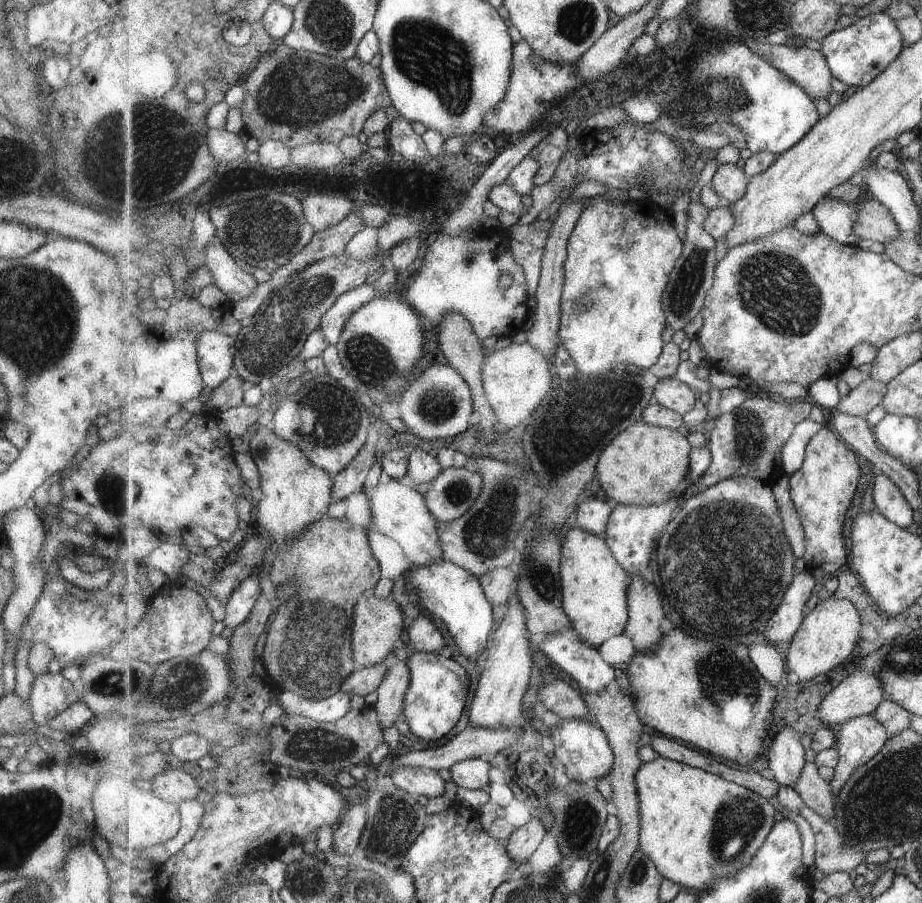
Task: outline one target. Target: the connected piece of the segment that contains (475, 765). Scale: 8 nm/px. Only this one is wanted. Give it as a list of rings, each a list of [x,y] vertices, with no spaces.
[[[467,759],[450,768],[452,780],[457,786],[468,789],[484,789],[487,790],[489,784],[489,770],[492,764],[485,760]]]

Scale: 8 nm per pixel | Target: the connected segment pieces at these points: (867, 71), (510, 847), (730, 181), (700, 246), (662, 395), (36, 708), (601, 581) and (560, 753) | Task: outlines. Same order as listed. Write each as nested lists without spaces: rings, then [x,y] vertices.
[[[883,11],[871,13],[852,25],[835,31],[821,42],[820,51],[826,56],[832,74],[851,91],[860,90],[875,81],[904,49],[904,38],[896,19]]]
[[[539,817],[531,818],[528,823],[516,829],[511,838],[506,842],[506,849],[509,856],[521,864],[521,862],[529,862],[529,858],[535,854],[535,850],[539,848],[539,844],[545,840],[547,828]]]
[[[732,163],[720,165],[711,180],[714,192],[729,205],[746,195],[749,183],[744,169]]]
[[[690,201],[688,209],[686,232],[687,237],[684,242],[684,253],[677,261],[676,268],[670,274],[668,288],[664,292],[664,309],[673,330],[685,328],[697,312],[704,308],[706,296],[715,282],[715,269],[717,264],[717,250],[715,250],[715,240],[704,227],[704,222],[710,215],[710,210],[701,201]]]
[[[674,377],[662,379],[654,387],[654,401],[685,416],[698,401],[692,387]]]
[[[45,671],[35,675],[26,699],[32,722],[35,725],[46,724],[75,702],[78,696],[76,683],[63,679],[59,673]]]
[[[603,498],[581,499],[572,518],[572,524],[563,534],[562,559],[560,575],[562,578],[562,592],[564,596],[564,609],[573,621],[573,628],[592,647],[599,648],[610,638],[622,635],[629,622],[628,588],[632,580],[624,566],[616,559],[609,548],[604,532],[607,530],[609,519],[617,502]]]
[[[560,718],[557,728],[551,728],[553,742],[553,757],[557,762],[565,766],[565,774],[572,781],[587,783],[599,778],[607,778],[616,764],[616,756],[608,735],[598,724],[588,722],[587,719],[563,719]]]

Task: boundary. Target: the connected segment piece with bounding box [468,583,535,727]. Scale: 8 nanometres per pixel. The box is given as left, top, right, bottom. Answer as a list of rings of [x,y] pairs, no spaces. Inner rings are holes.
[[[517,583],[515,596],[508,600],[507,609],[508,611],[499,622],[497,629],[492,632],[492,642],[488,646],[478,687],[474,692],[474,698],[469,707],[469,725],[477,727],[510,727],[513,725],[523,726],[527,722],[527,718],[523,716],[523,698],[525,698],[533,678],[534,667],[533,654],[531,652],[535,649],[528,632],[528,614],[526,613],[524,602],[517,595]]]

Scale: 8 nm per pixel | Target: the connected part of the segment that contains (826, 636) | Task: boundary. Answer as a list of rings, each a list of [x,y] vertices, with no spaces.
[[[831,595],[821,602],[805,617],[804,625],[797,631],[786,652],[787,667],[799,680],[810,681],[843,664],[860,644],[862,618],[860,611],[850,600],[835,598]]]

